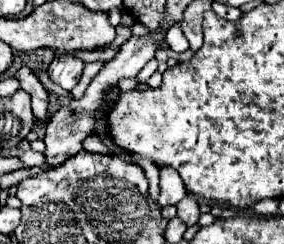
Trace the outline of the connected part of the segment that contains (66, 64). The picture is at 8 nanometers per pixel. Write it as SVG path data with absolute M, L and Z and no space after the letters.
M73 56L55 58L49 66L49 78L55 84L59 84L63 90L71 92L77 86L79 78L81 78L83 66L85 66L85 62L81 62L79 58L73 58Z

